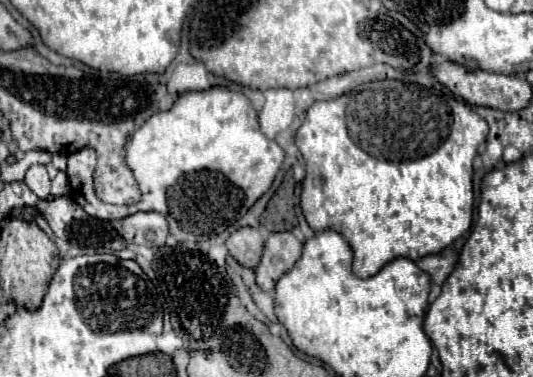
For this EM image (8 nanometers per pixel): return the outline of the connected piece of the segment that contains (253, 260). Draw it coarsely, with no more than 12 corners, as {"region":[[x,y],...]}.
{"region":[[241,227],[225,245],[237,263],[255,269],[265,239]]}

